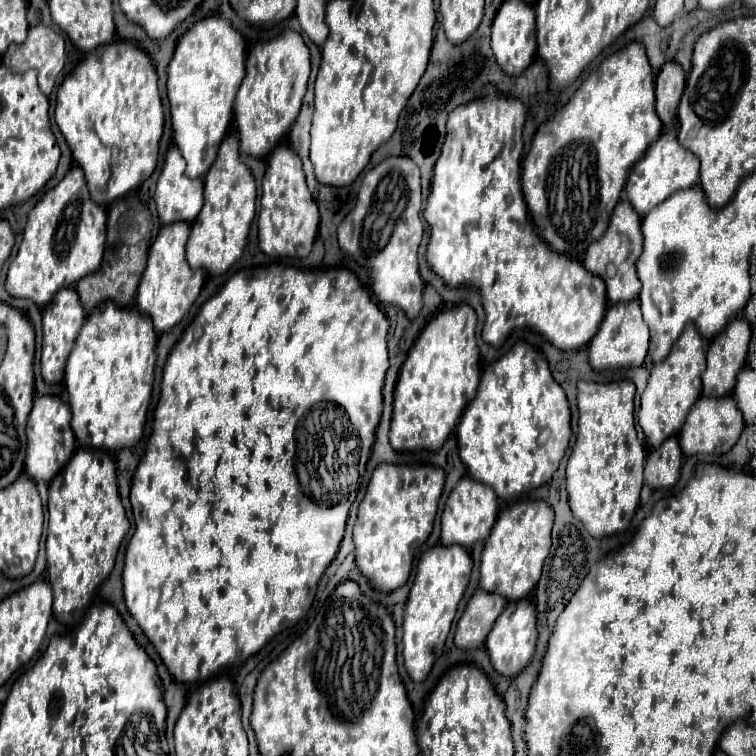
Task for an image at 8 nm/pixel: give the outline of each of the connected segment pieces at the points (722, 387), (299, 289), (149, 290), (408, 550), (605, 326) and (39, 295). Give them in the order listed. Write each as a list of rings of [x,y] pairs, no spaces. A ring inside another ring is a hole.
[[[734,319],[728,323],[708,347],[706,371],[702,373],[702,395],[726,397],[732,393],[736,375],[744,367],[748,355],[748,343],[752,327],[746,319]]]
[[[282,265],[256,267],[233,274],[224,287],[204,303],[198,317],[168,355],[160,385],[162,393],[154,413],[154,431],[132,481],[130,503],[136,531],[126,549],[122,583],[128,611],[178,683],[202,683],[220,667],[242,665],[278,635],[286,621],[298,621],[308,611],[318,591],[320,577],[338,553],[346,519],[356,499],[360,477],[366,469],[374,433],[382,417],[382,387],[388,369],[388,327],[390,323],[384,311],[370,299],[370,293],[348,269],[298,271]]]
[[[176,221],[172,225],[164,225],[156,237],[156,241],[150,247],[148,253],[148,265],[142,275],[138,295],[136,295],[136,309],[142,311],[142,315],[150,315],[154,329],[162,335],[168,333],[176,323],[182,321],[182,317],[190,311],[194,305],[202,285],[204,285],[204,271],[202,269],[190,269],[190,265],[184,259],[184,247],[190,235],[190,225],[184,221]]]
[[[378,465],[372,473],[368,491],[360,503],[354,525],[356,565],[376,591],[390,593],[402,587],[410,573],[414,555],[432,533],[438,499],[444,489],[444,471],[432,467]]]
[[[616,303],[608,309],[598,333],[592,337],[588,345],[588,359],[594,371],[610,371],[610,369],[626,369],[626,367],[642,367],[646,363],[648,353],[648,325],[642,319],[640,303]]]
[[[72,167],[66,177],[50,189],[30,211],[18,255],[12,259],[6,277],[6,291],[12,297],[30,299],[40,309],[50,303],[62,287],[74,287],[78,279],[98,271],[106,243],[106,209],[90,199],[84,171]]]

